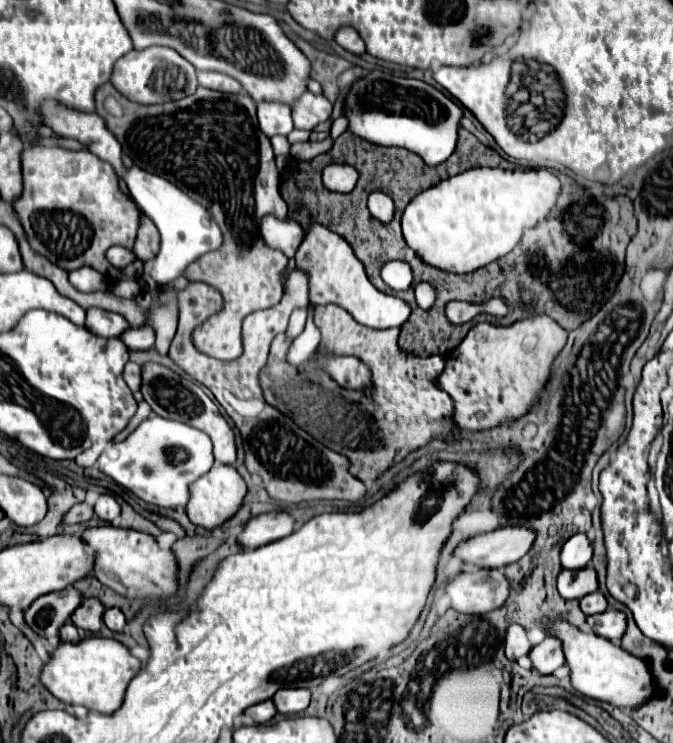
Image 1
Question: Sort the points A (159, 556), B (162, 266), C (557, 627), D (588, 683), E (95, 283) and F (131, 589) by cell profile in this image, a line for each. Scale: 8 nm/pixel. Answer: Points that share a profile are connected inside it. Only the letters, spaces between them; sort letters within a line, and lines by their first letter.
A F
B
C D
E

